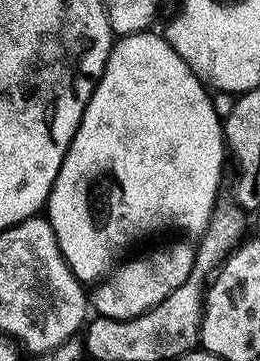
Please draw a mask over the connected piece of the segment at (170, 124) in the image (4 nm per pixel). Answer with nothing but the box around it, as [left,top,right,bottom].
[45,30,227,284]

